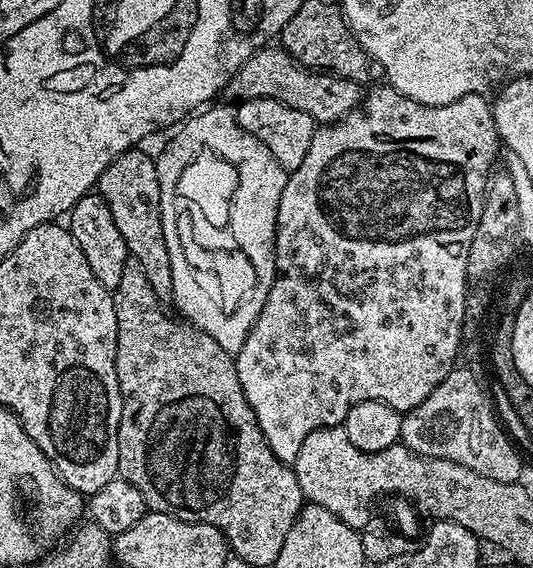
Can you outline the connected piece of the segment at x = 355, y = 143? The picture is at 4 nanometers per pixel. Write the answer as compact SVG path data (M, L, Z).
M376 86L361 99L350 114L332 124L317 127L314 142L306 154L302 166L288 173L288 181L282 190L282 202L278 202L276 223L276 277L270 286L266 306L254 322L246 342L235 353L236 373L250 406L258 418L258 424L270 450L280 461L291 465L302 450L302 442L314 430L335 428L343 425L348 409L358 402L377 400L386 402L401 414L417 408L447 376L453 375L452 361L461 351L466 294L470 287L468 255L474 230L482 218L484 191L493 171L492 163L502 152L500 135L494 126L492 105L483 95L458 98L446 106L426 106L406 98L390 86Z

